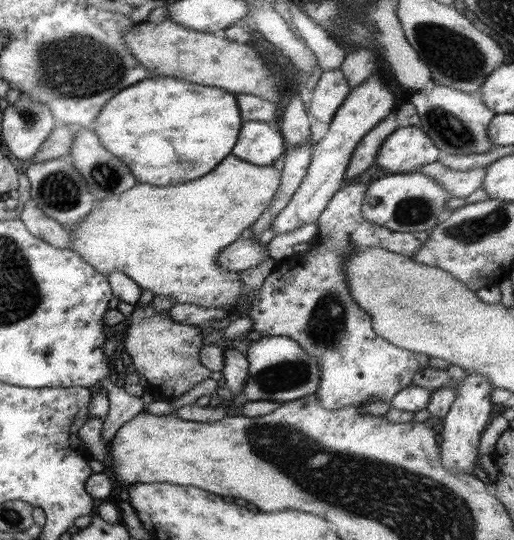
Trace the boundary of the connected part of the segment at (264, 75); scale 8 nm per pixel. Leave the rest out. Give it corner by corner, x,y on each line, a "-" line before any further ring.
166,19
158,26
148,22
136,24
124,36
130,52
134,50
134,57
151,73
217,87
234,94
259,96
277,104
280,102
281,78
276,76
276,72
272,72
252,48
227,40
221,34
196,32

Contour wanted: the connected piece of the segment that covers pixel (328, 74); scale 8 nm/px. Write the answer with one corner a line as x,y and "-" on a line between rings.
340,68
323,70
320,81
313,90
310,108
306,110
313,120
329,123
351,90

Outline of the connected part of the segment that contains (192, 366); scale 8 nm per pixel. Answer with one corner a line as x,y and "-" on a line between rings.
151,302
146,306
134,305
134,310
126,318
127,331
124,351
132,358
136,370
142,375
147,387
167,400
173,400
186,394
198,382
210,378
213,373
199,359
202,332
199,327
176,322
167,310
157,311

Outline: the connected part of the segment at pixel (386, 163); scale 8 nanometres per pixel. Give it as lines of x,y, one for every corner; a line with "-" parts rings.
419,126
398,128
388,135
375,159
384,175
416,172
438,161
440,150

